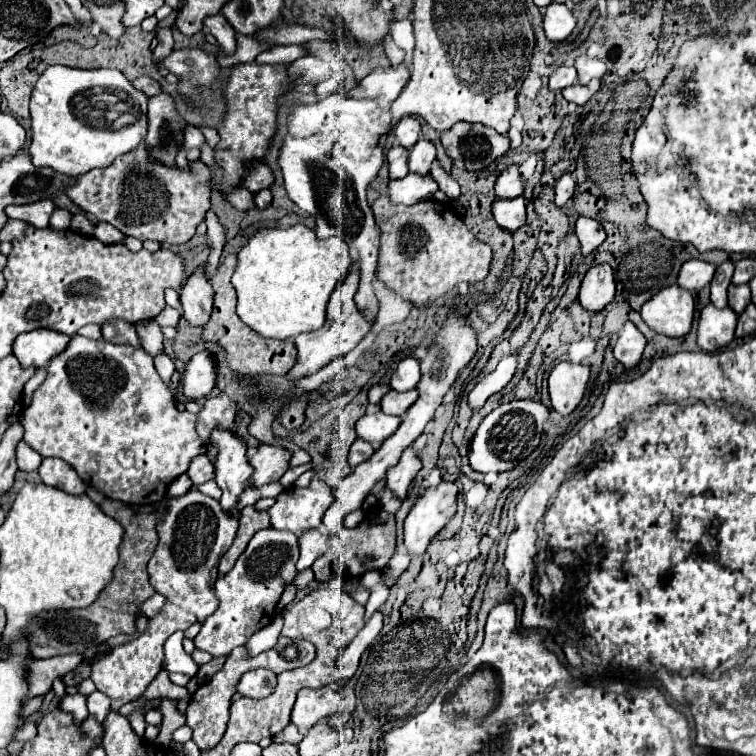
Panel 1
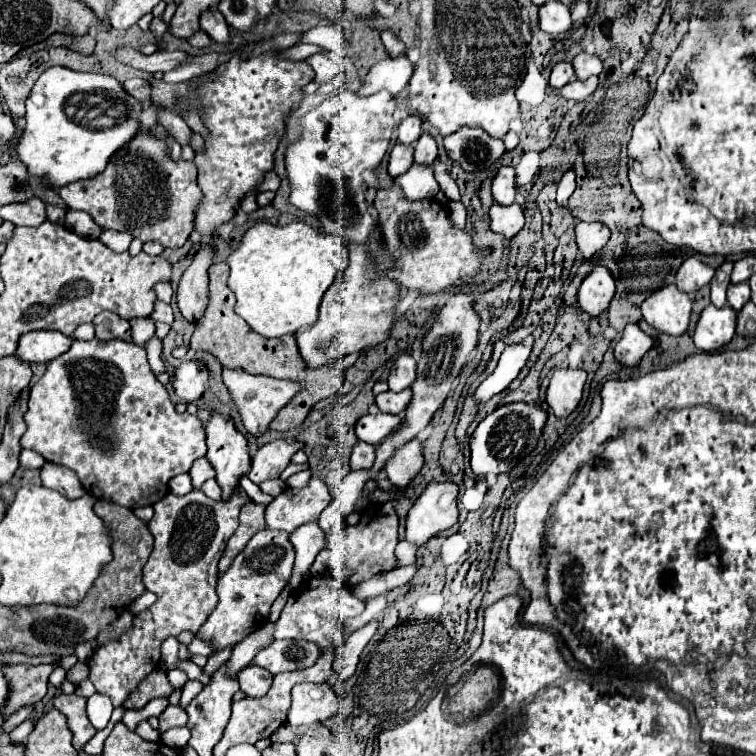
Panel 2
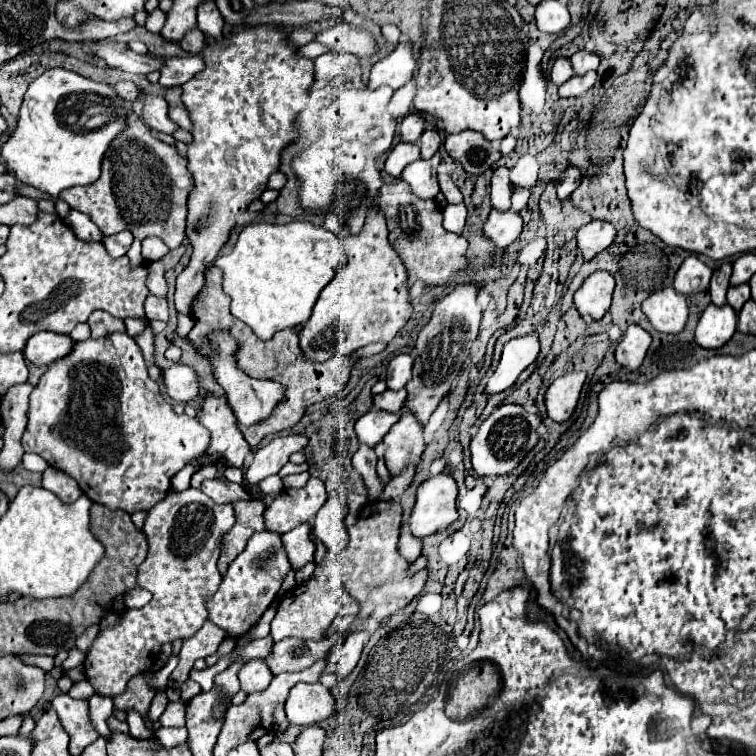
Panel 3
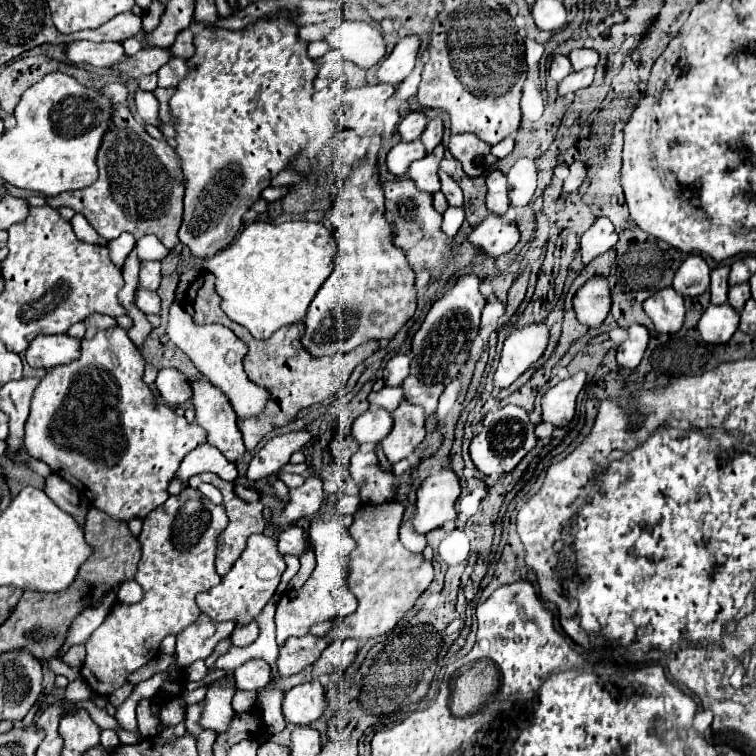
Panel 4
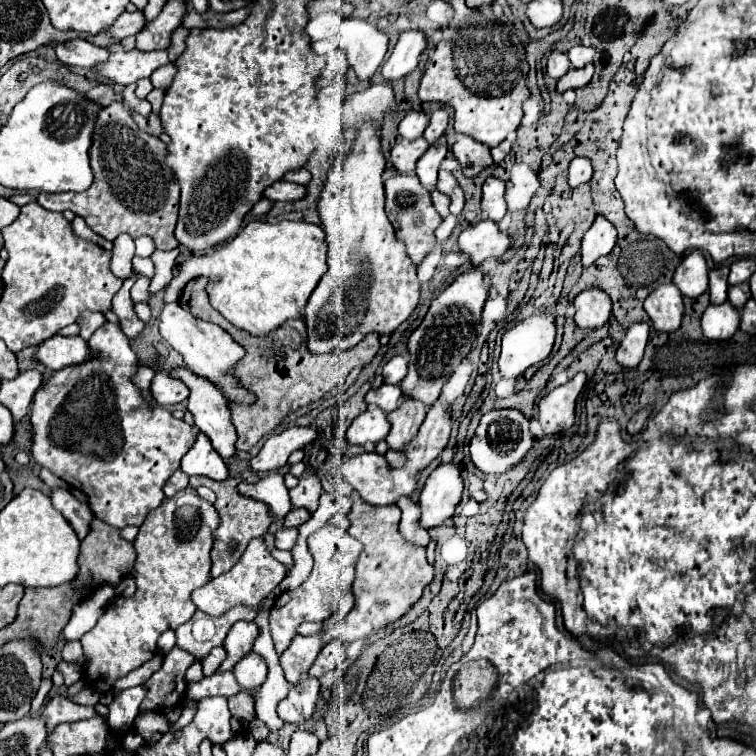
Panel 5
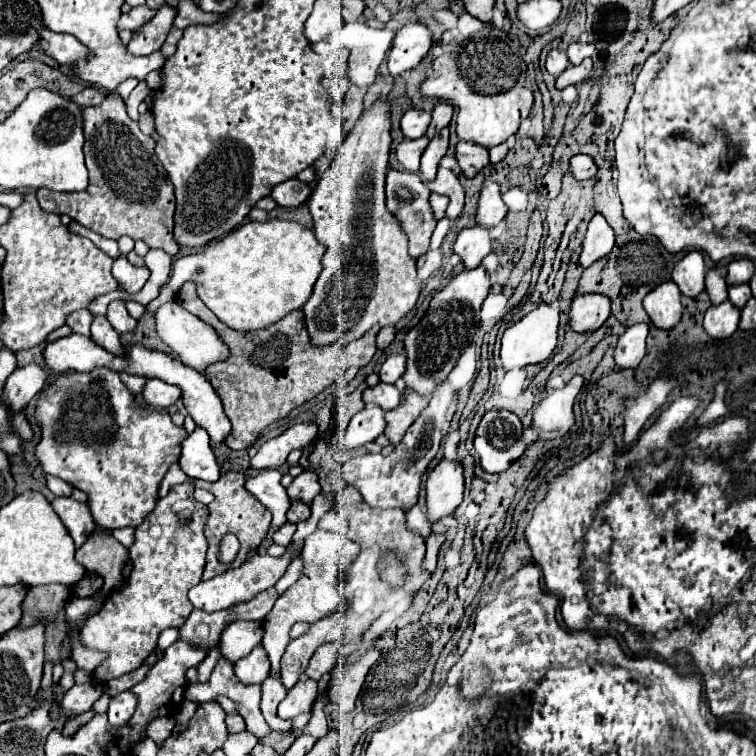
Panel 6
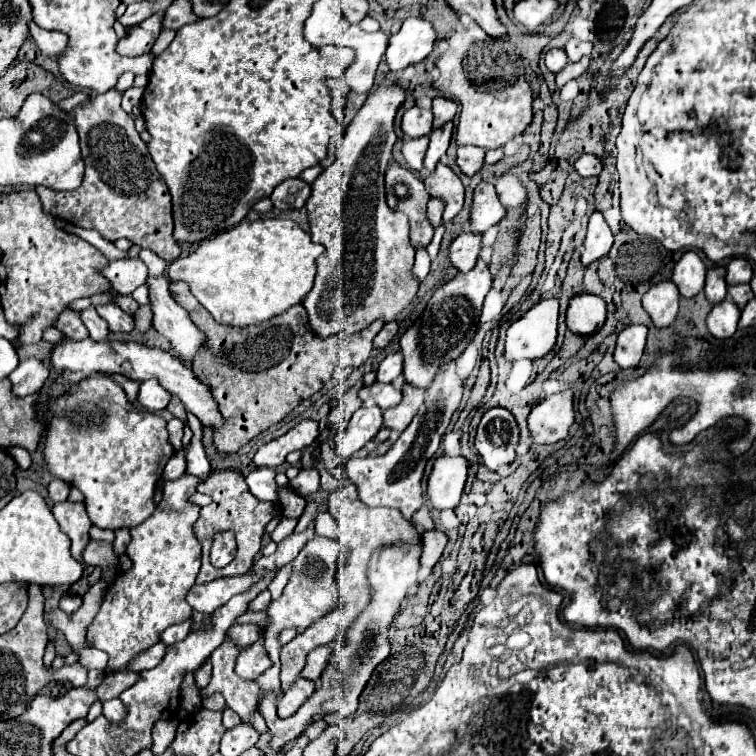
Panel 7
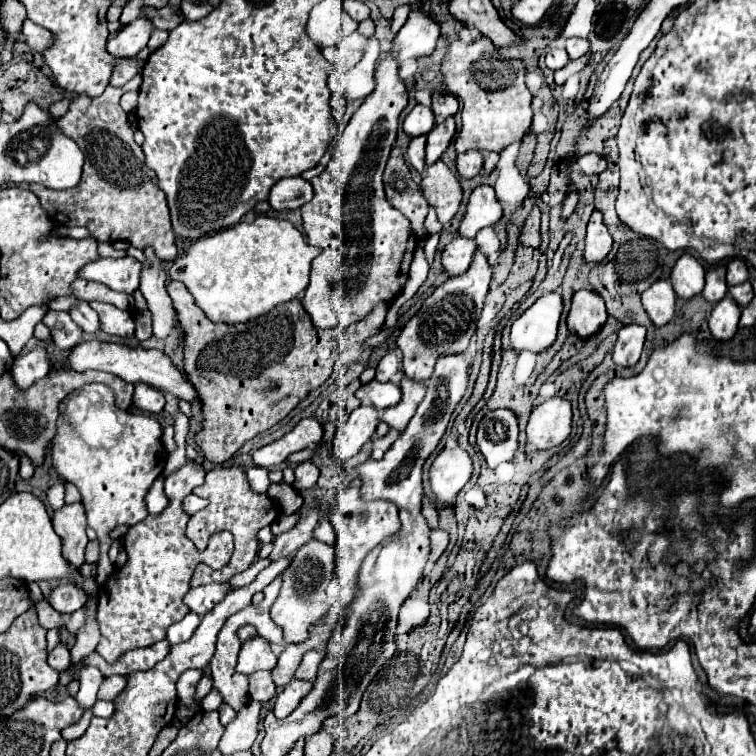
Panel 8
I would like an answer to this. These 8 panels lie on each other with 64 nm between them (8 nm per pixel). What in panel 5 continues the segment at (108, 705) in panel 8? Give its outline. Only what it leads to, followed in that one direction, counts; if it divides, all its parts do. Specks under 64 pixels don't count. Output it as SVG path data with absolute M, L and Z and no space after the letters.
M134 686L124 690L118 698L114 698L114 702L110 704L110 712L108 712L108 726L110 728L126 728L134 724L134 718L140 710L142 700L146 698L146 686Z

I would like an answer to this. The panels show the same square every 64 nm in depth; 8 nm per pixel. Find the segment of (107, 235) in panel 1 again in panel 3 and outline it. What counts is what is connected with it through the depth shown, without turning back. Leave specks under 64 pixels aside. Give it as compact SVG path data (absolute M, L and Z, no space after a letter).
M118 232L114 236L104 236L102 242L104 242L106 250L110 252L110 256L116 258L116 256L124 256L128 252L132 240L134 240L132 232Z

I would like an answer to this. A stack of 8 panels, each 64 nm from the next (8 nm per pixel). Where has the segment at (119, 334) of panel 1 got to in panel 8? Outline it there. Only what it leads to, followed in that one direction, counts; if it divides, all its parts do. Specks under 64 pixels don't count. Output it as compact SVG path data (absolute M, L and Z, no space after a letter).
M50 310L50 312L46 312L42 322L50 328L52 340L60 350L68 350L74 344L82 342L82 338L84 338L82 328L78 328L78 324L74 324L74 320L70 318L68 312Z

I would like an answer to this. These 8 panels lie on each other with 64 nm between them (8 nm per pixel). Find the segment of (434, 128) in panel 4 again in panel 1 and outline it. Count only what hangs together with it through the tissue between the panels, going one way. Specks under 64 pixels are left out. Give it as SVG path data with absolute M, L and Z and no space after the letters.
M418 140L416 146L410 150L410 158L408 158L408 166L410 172L418 174L418 176L426 176L430 172L430 164L436 158L436 148L430 140Z

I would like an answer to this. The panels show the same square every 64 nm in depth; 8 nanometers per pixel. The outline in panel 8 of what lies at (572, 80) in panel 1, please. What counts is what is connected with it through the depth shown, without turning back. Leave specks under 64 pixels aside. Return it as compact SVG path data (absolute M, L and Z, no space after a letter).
M554 48L554 50L550 50L548 54L546 54L546 66L550 68L550 70L560 70L560 68L564 68L566 64L568 64L568 54L566 54L566 50L558 50L558 48Z

